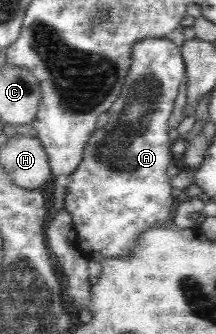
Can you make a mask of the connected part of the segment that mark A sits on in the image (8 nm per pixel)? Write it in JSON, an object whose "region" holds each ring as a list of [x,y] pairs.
{"region":[[[144,38],[135,42],[134,46],[131,46],[131,60],[129,62],[129,70],[127,70],[127,76],[125,76],[125,82],[121,88],[119,98],[112,104],[108,113],[108,123],[102,129],[97,129],[88,140],[83,160],[77,167],[77,170],[66,179],[67,189],[66,196],[64,198],[64,208],[69,211],[73,218],[73,225],[77,231],[77,238],[74,242],[76,248],[85,253],[88,256],[91,252],[99,252],[103,258],[118,258],[124,255],[130,254],[131,250],[135,249],[136,239],[145,231],[157,226],[164,226],[170,221],[174,207],[178,200],[171,195],[171,185],[169,184],[169,177],[167,177],[167,166],[173,162],[173,154],[171,152],[172,141],[168,137],[169,125],[168,120],[173,110],[173,104],[175,104],[175,98],[183,80],[185,80],[185,63],[181,56],[181,49],[175,45],[173,41],[167,38]]]}

